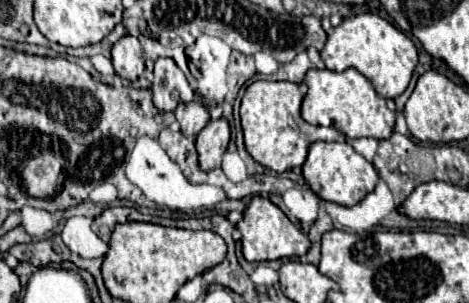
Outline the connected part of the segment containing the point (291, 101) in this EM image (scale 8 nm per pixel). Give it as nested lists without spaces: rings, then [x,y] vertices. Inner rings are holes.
[[[256,81],[256,83],[250,83],[246,87],[246,93],[242,97],[242,103],[240,103],[240,121],[242,121],[242,133],[244,133],[244,145],[246,145],[246,151],[252,155],[252,159],[264,167],[268,167],[270,171],[274,173],[284,173],[292,167],[300,167],[304,161],[306,161],[306,153],[308,153],[308,147],[314,143],[314,141],[338,141],[340,139],[340,133],[334,129],[334,127],[320,127],[320,125],[310,125],[306,123],[302,117],[300,117],[300,103],[302,103],[302,91],[296,83],[290,83],[290,81]],[[284,115],[292,115],[294,117],[294,123],[296,127],[292,129],[286,121],[284,121]]]

